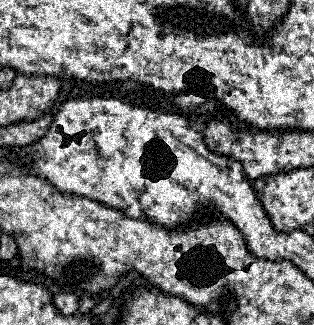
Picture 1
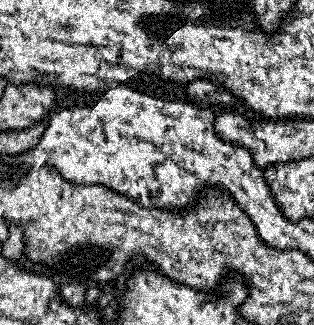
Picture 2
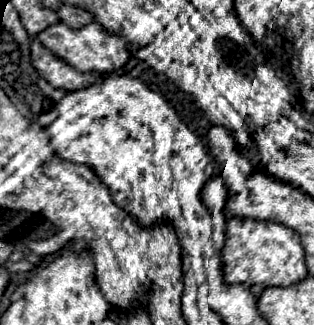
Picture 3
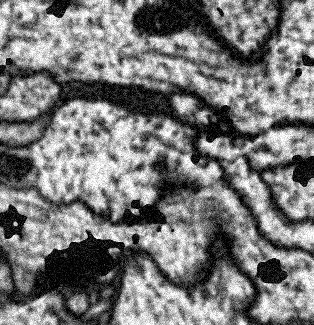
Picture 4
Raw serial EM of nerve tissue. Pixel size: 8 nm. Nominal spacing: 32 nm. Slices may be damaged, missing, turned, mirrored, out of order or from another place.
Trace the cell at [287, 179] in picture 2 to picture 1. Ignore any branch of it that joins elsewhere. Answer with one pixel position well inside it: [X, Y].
[299, 198]

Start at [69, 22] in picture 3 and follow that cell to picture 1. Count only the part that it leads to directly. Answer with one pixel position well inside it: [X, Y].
[3, 79]

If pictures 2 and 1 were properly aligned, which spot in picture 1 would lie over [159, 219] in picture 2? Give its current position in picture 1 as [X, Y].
[150, 230]

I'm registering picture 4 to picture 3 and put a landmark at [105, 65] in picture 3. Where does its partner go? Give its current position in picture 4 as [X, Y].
[44, 106]

